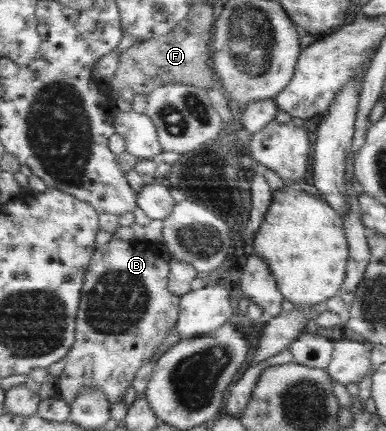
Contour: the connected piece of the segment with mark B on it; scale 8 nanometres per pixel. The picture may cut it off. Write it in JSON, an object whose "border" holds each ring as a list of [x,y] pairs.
{"border":[[[114,237],[111,238],[107,244],[97,246],[96,252],[92,258],[92,263],[86,274],[80,307],[76,318],[76,342],[73,345],[72,351],[63,358],[65,360],[63,361],[64,368],[58,377],[59,388],[57,390],[57,395],[69,404],[73,404],[73,401],[80,395],[81,391],[84,391],[85,387],[97,387],[101,389],[107,395],[111,404],[123,401],[125,392],[127,392],[126,388],[129,388],[131,384],[133,385],[137,372],[141,370],[140,368],[143,367],[145,363],[154,359],[154,356],[158,354],[160,348],[164,346],[164,340],[168,339],[168,336],[172,334],[172,328],[178,324],[182,297],[173,294],[173,292],[169,290],[170,261],[164,259],[161,253],[159,253],[159,248],[160,244],[153,242],[146,242],[144,240],[124,242]]]}

